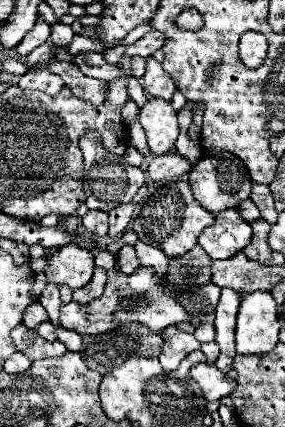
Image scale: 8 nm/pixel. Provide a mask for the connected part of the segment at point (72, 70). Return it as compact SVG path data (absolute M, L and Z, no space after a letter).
M50 61L48 63L48 71L56 73L62 77L64 85L80 99L88 101L88 103L94 103L94 105L100 105L102 99L106 97L106 91L108 91L108 85L106 81L100 81L100 79L92 79L92 77L86 77L76 63L64 63L64 61Z

